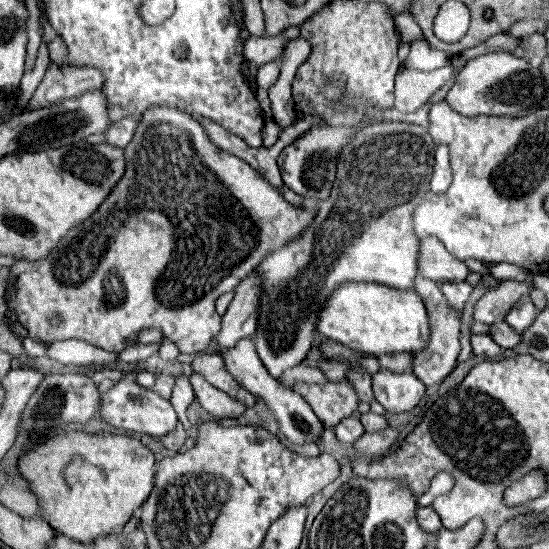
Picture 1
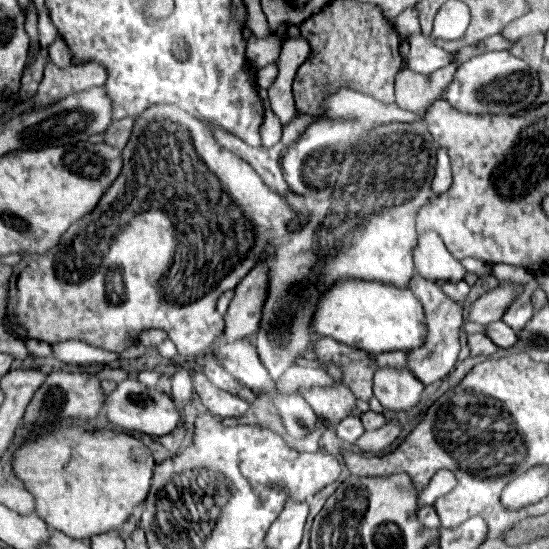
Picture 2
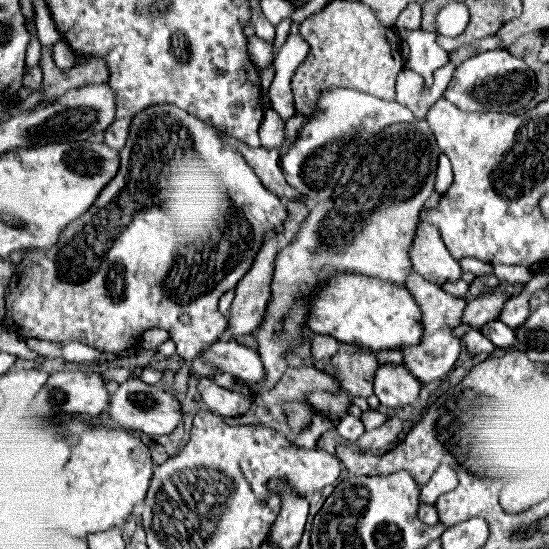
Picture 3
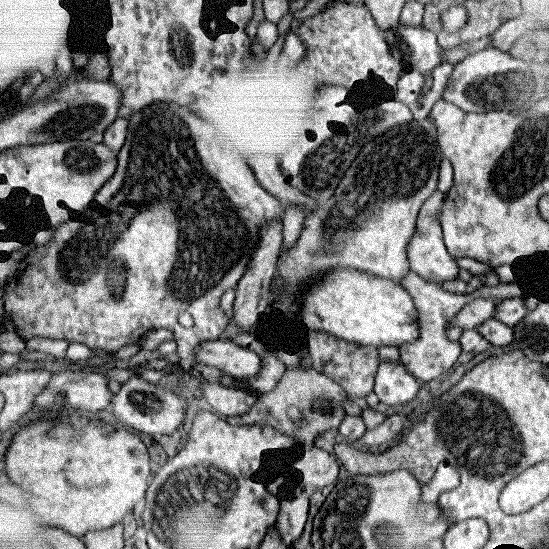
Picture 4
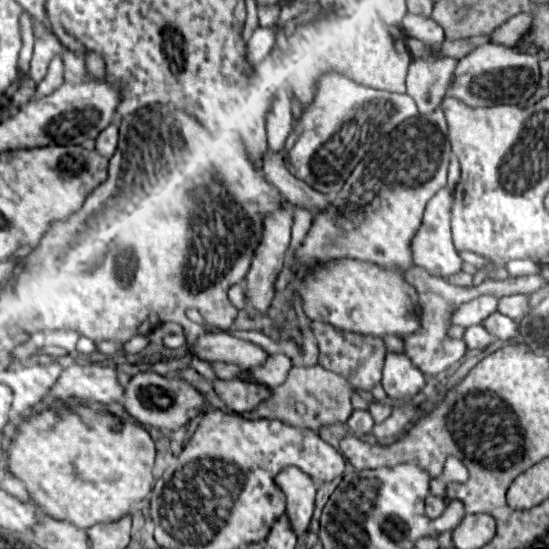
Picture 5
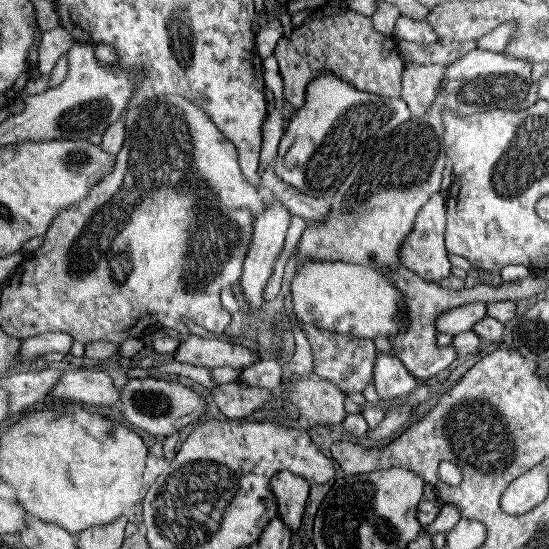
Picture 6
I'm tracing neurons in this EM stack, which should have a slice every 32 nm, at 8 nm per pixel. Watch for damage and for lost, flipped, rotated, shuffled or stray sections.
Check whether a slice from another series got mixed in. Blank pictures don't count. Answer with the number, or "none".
none

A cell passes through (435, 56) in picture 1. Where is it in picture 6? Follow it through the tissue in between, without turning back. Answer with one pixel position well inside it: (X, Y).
(410, 29)

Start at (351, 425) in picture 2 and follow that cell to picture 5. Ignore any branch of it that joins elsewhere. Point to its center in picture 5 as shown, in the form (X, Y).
(362, 422)

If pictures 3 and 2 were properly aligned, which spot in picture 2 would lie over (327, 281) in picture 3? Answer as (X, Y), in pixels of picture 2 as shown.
(327, 281)

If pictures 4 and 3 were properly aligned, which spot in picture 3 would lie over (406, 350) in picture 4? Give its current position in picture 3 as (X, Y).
(406, 350)

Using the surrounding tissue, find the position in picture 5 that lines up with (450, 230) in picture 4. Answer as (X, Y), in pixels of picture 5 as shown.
(457, 225)

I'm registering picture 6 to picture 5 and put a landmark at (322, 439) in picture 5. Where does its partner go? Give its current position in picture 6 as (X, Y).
(315, 444)

